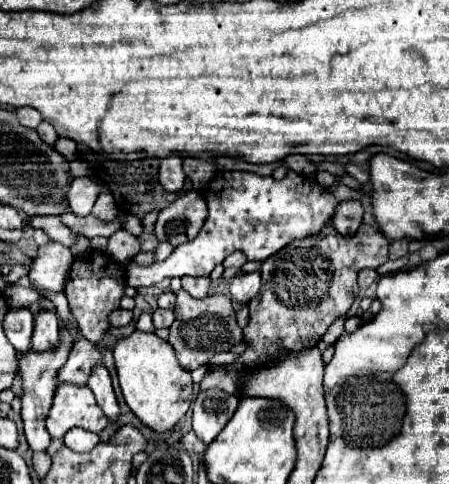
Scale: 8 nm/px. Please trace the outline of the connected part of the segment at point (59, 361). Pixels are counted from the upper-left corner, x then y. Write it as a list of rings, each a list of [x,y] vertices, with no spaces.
[[[61,322],[61,328],[59,328],[59,342],[53,350],[47,350],[47,352],[35,352],[35,350],[29,350],[25,352],[23,356],[19,356],[19,378],[21,378],[21,418],[23,418],[23,426],[25,426],[25,436],[27,436],[27,442],[31,446],[33,452],[43,452],[47,450],[49,442],[51,442],[51,436],[45,428],[45,418],[49,414],[49,408],[53,404],[53,394],[57,390],[57,376],[59,376],[59,370],[63,368],[63,364],[67,362],[67,356],[73,348],[73,334],[69,332],[69,322]]]

